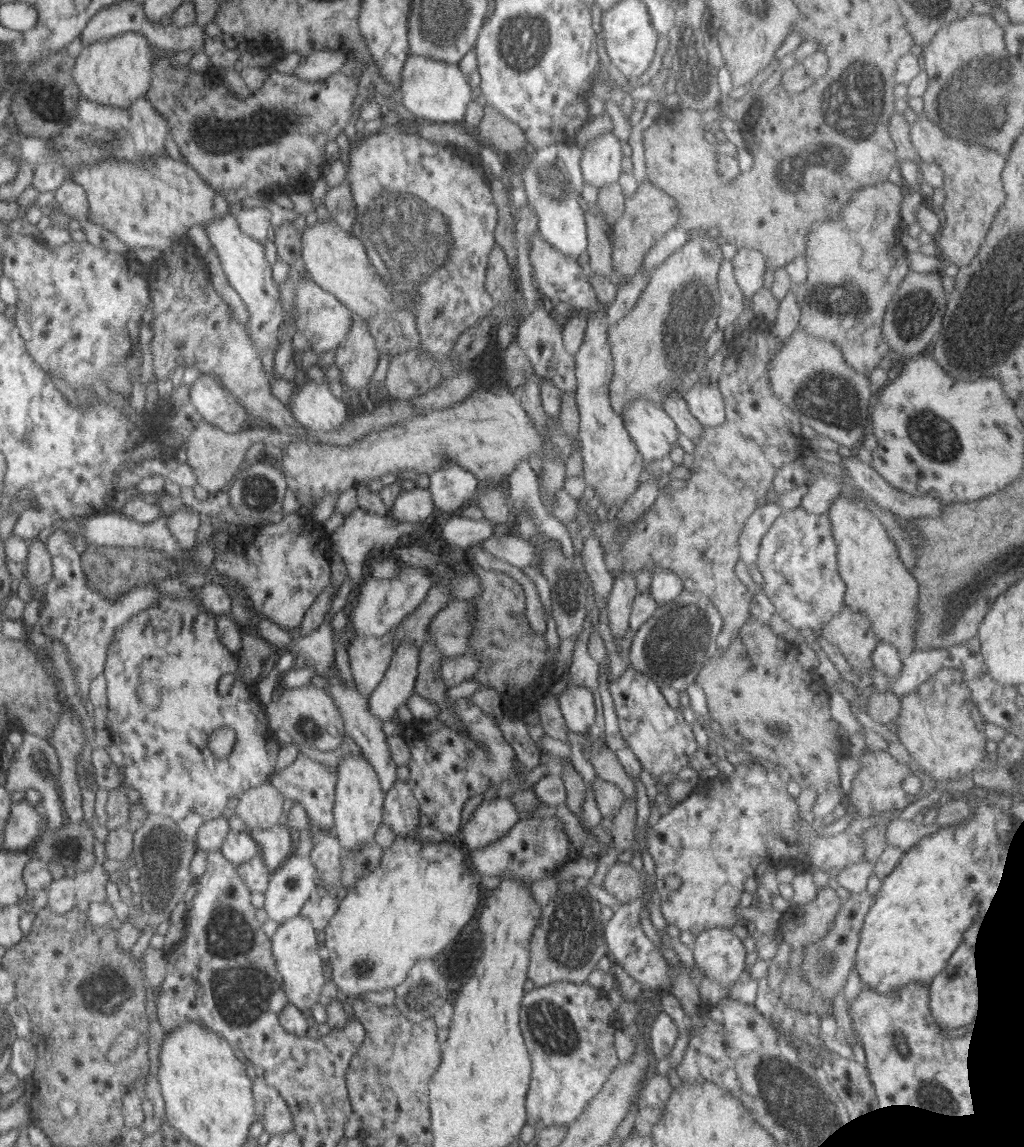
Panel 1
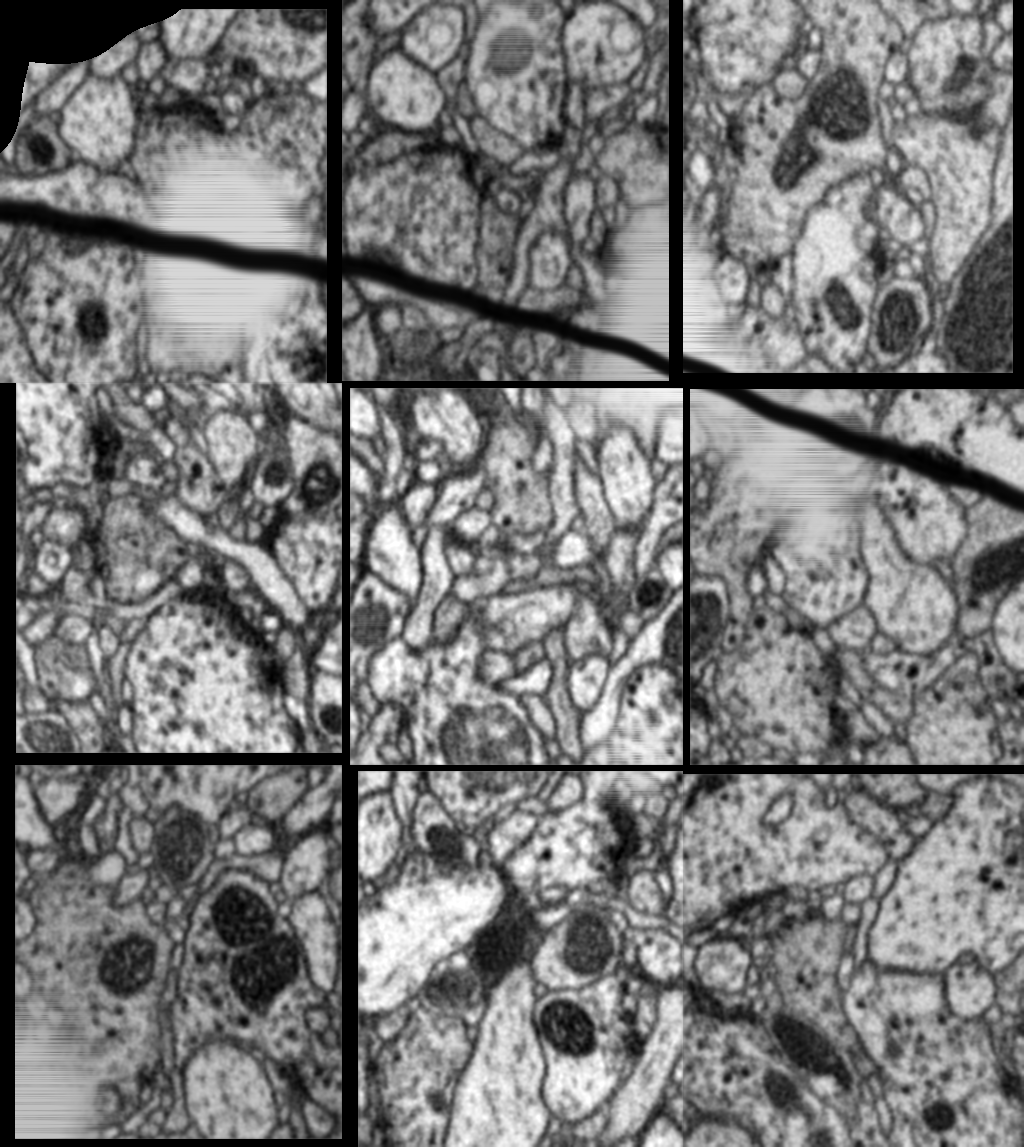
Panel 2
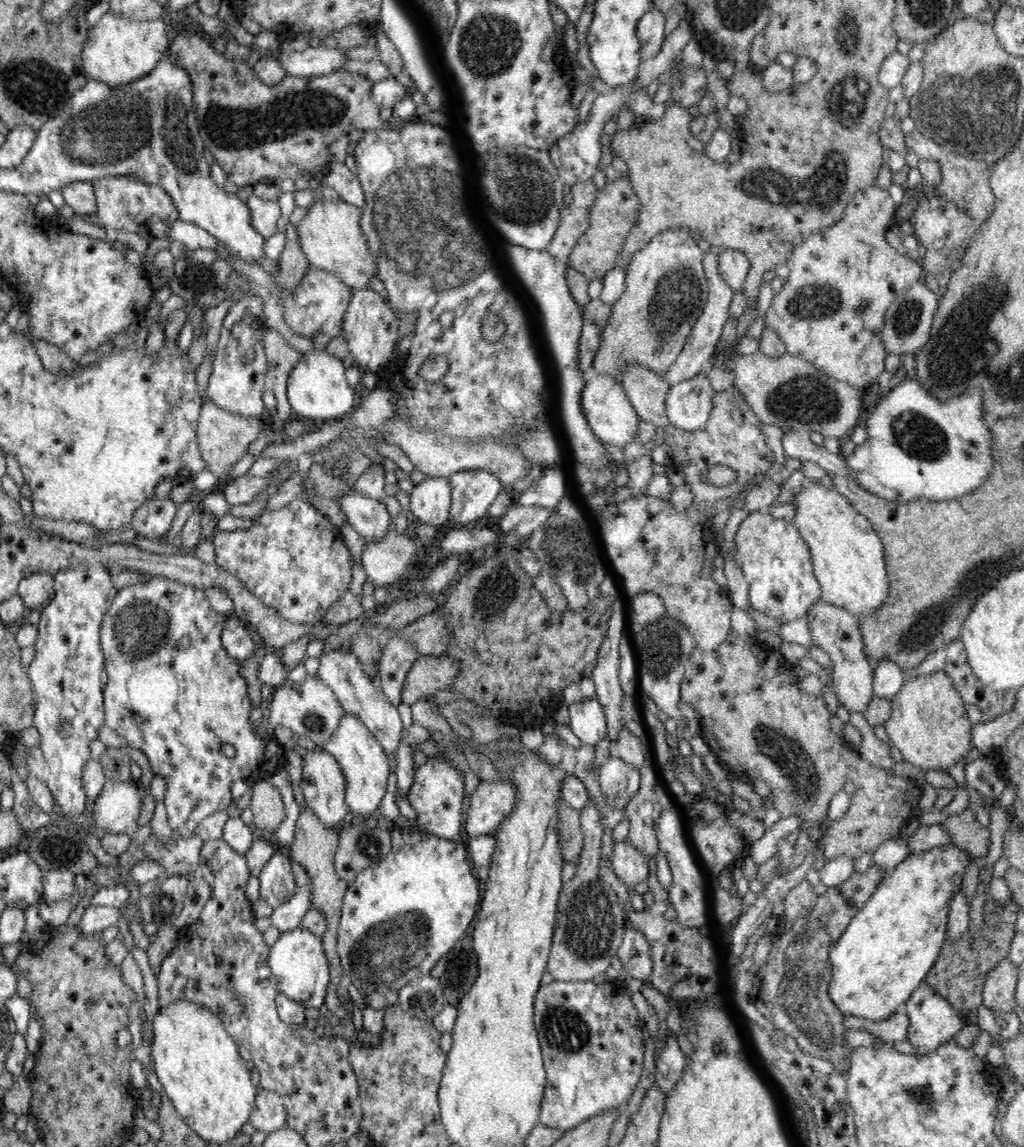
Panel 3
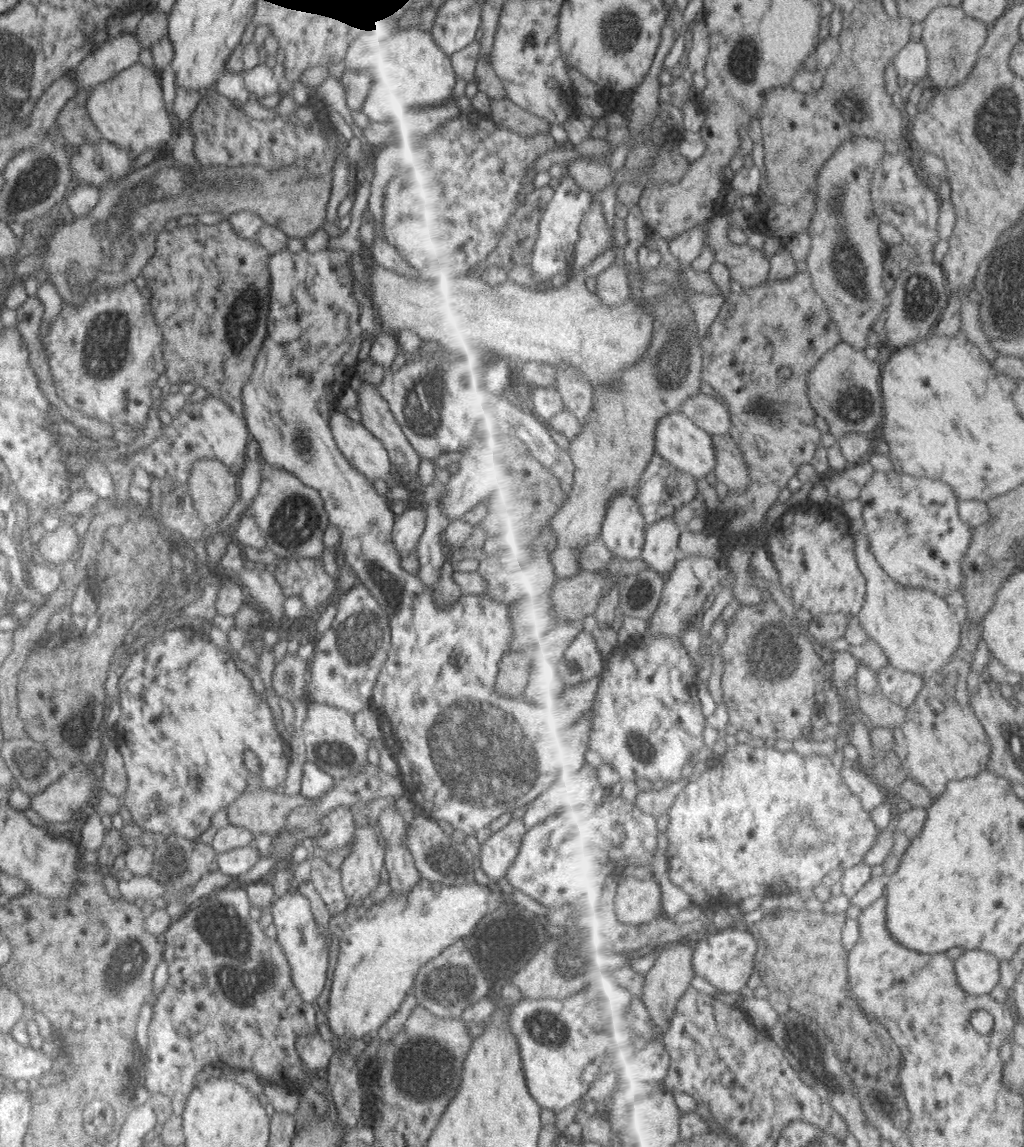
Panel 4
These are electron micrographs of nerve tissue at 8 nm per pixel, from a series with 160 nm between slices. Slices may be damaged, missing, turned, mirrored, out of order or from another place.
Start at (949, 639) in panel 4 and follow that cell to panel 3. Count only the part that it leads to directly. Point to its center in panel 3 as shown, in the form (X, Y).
(848, 556)

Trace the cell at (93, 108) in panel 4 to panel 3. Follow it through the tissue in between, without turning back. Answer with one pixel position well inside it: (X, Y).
(120, 52)

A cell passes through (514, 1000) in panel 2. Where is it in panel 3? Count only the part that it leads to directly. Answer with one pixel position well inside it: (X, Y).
(491, 1092)

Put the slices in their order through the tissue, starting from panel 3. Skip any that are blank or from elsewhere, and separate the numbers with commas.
3, 1, 2, 4

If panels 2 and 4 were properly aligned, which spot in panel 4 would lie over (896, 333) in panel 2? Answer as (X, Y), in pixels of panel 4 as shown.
(911, 314)

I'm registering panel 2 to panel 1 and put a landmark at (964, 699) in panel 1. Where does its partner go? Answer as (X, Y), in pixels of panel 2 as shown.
(974, 692)

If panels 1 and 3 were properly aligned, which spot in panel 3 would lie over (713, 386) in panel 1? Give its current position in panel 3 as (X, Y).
(696, 391)

